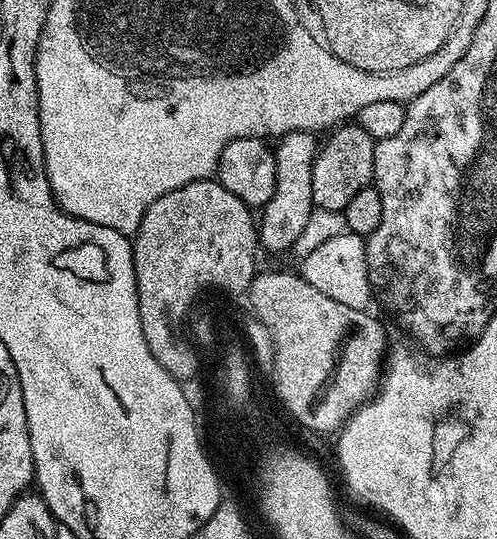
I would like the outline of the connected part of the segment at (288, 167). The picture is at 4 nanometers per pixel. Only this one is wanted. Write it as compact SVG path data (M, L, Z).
M285 133L275 142L276 182L270 203L258 213L258 245L272 253L288 253L306 227L314 208L312 204L312 164L316 158L318 141L312 133Z

